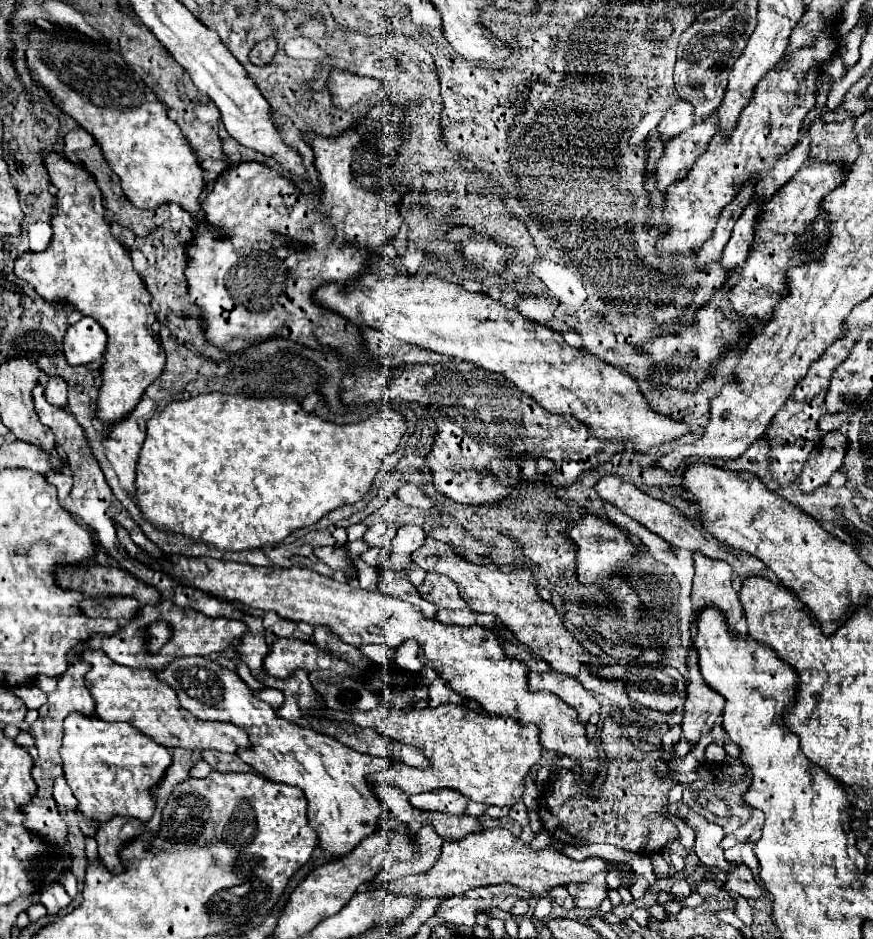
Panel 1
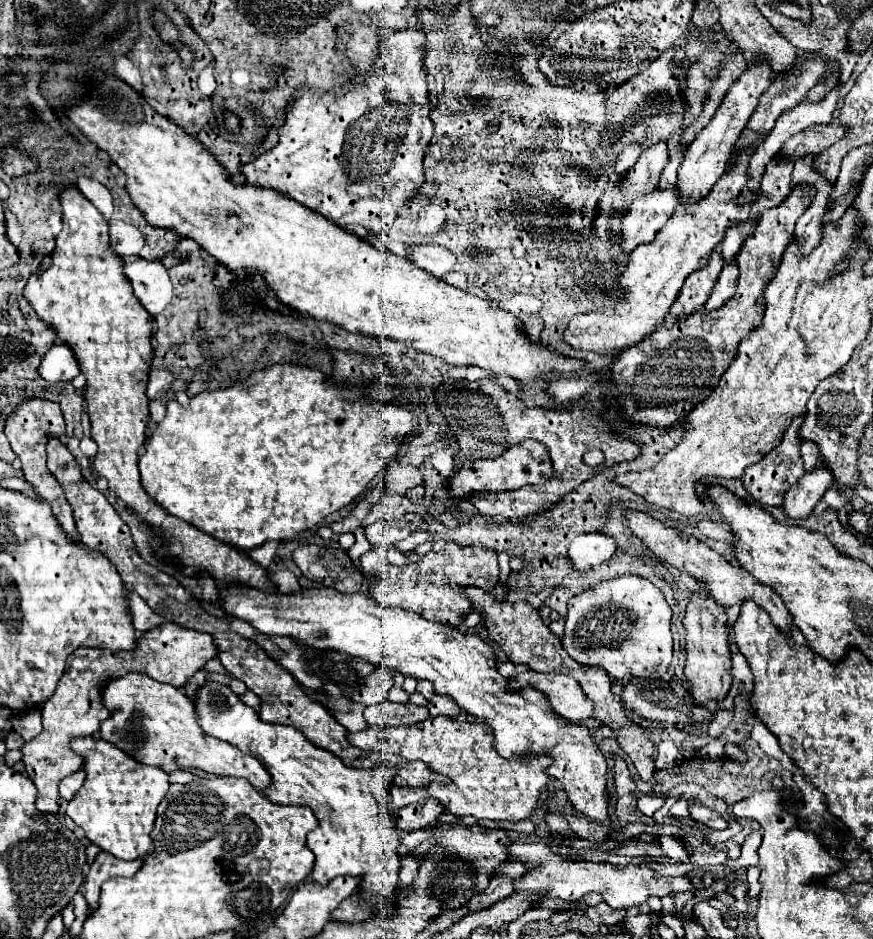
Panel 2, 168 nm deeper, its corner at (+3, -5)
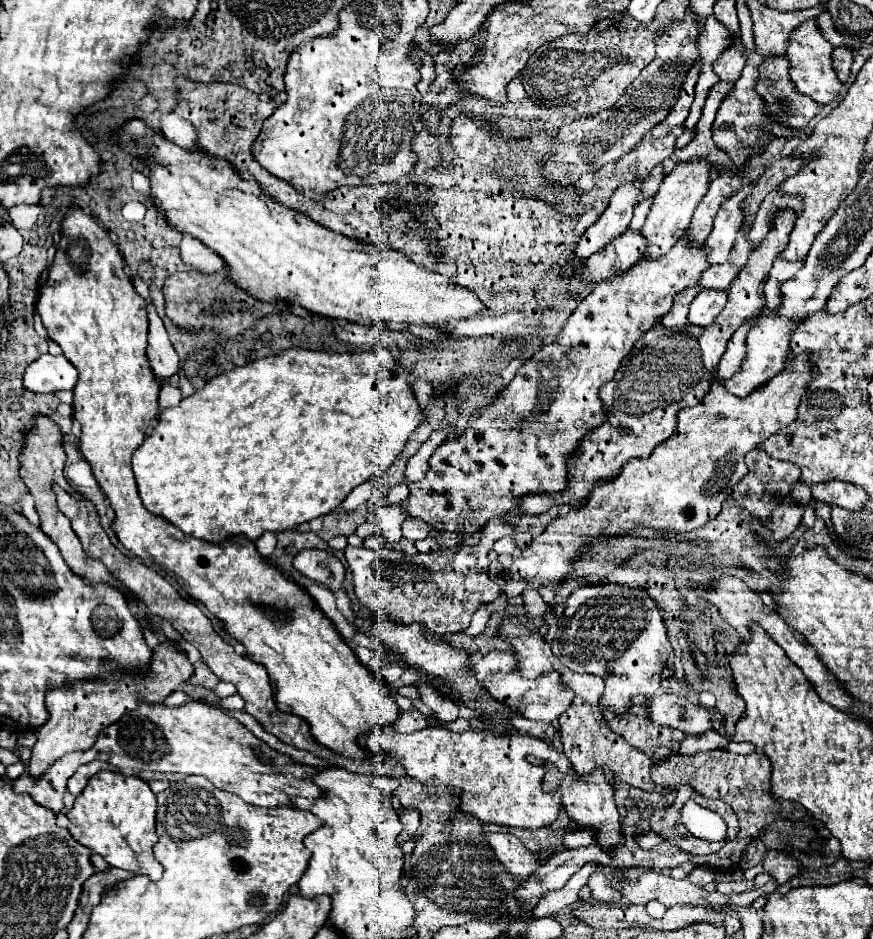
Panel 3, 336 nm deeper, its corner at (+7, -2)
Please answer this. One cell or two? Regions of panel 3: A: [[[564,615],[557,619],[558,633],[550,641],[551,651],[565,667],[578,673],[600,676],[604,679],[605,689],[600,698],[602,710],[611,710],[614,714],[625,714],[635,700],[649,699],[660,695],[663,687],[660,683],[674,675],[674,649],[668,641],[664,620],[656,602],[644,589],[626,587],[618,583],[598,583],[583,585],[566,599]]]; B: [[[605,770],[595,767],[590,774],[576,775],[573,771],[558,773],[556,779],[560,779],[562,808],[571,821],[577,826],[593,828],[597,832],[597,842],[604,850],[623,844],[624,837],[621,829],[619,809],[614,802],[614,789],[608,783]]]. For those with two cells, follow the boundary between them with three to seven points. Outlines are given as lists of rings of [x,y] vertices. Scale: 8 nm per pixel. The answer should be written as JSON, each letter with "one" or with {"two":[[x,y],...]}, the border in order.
{"A":"one","B":"one"}

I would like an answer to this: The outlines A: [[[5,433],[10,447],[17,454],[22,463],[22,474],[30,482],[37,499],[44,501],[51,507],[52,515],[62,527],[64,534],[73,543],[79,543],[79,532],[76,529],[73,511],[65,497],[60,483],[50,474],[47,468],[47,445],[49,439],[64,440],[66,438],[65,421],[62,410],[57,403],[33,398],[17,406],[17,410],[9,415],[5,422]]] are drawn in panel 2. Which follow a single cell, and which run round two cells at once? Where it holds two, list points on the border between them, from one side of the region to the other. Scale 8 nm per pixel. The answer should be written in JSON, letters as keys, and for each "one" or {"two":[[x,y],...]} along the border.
{"A":"one"}

